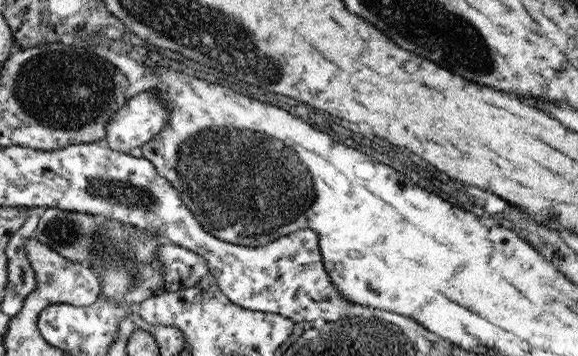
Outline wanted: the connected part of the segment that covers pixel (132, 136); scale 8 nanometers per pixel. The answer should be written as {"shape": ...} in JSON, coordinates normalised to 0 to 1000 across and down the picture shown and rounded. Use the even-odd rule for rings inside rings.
{"shape":[[[242,258],[221,278],[218,289],[221,289],[221,306],[215,306],[215,317],[208,317],[208,329],[201,329],[201,340],[194,340],[194,385],[187,385],[187,416],[227,430],[228,416],[244,413],[273,376],[277,362],[287,357],[287,346],[294,340],[294,309],[287,298],[287,287],[277,281],[273,270],[266,270],[263,258]]]}

